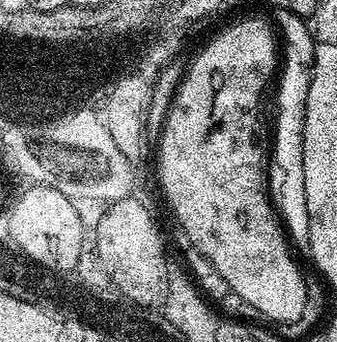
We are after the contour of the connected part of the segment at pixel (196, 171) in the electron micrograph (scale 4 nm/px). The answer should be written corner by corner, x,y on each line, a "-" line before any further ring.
259,17
239,21
221,30
192,59
191,66
186,66
162,132
157,137
159,181
183,228
182,236
209,259
219,272
222,284
231,288
245,304
252,305
261,316
271,321
299,323
303,320
309,285
303,282
303,273
295,262
296,254
275,211
269,192
269,177
266,172
263,174
263,153
255,142
263,88
277,69
277,33
268,25

